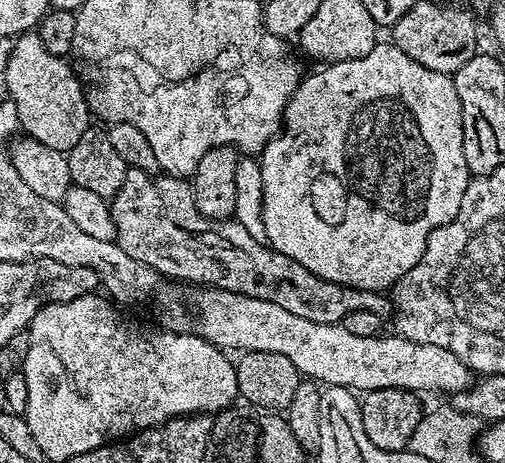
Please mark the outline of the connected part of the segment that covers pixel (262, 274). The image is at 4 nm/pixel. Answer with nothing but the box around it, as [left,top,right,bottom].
[109,167,387,324]

